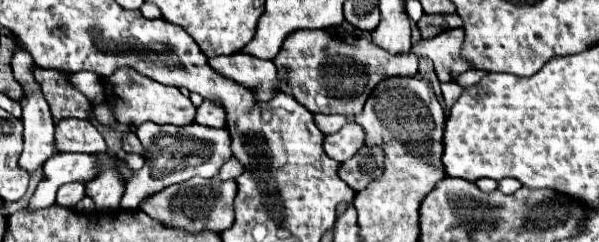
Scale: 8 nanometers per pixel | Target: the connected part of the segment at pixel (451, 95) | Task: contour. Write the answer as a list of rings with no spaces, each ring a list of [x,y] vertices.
[[[448,82],[448,84],[442,84],[442,96],[444,96],[444,102],[446,102],[446,106],[450,108],[458,98],[460,98],[460,94],[462,94],[462,86],[460,84],[456,84],[456,82]]]

